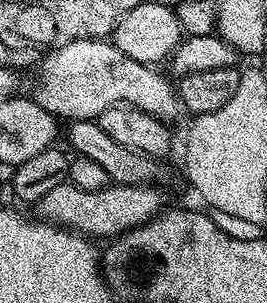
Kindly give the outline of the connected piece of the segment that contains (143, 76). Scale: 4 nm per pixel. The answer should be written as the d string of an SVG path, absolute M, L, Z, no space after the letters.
M80 39L51 48L38 69L38 86L32 90L34 102L53 117L72 121L92 121L117 105L133 105L167 123L180 113L180 102L171 78L157 68L128 59L110 39Z

